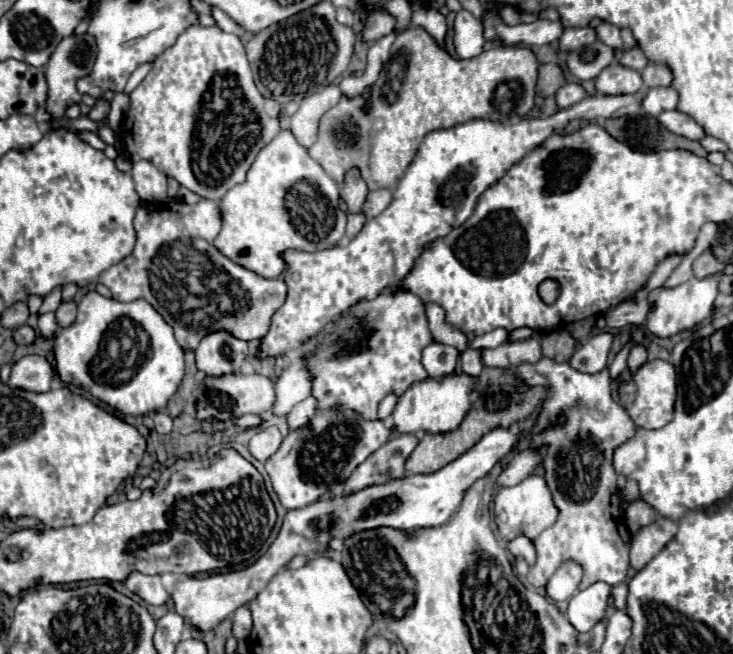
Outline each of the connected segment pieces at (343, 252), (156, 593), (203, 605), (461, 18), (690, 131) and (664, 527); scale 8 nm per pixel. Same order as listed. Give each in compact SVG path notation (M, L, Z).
M647 90L635 92L631 96L589 96L581 100L579 104L559 110L557 114L541 120L541 118L523 118L517 124L499 124L489 120L471 120L447 130L435 130L429 132L419 146L411 166L407 168L403 180L399 180L399 186L393 190L391 204L375 218L367 220L361 232L347 242L347 246L335 246L325 248L323 252L295 252L287 250L283 254L283 260L287 268L283 270L283 280L287 284L287 298L285 304L271 316L271 326L267 336L259 340L259 354L257 358L269 358L269 356L281 356L287 354L293 348L301 348L307 340L311 340L315 334L319 334L331 320L341 316L347 308L361 300L373 300L383 290L393 288L401 282L401 278L413 268L415 258L421 254L425 246L429 246L435 238L449 234L453 228L461 226L473 212L477 196L487 188L487 182L495 182L501 178L515 162L519 162L525 152L537 148L543 140L547 140L555 130L563 130L569 122L593 122L597 118L619 118L629 116L641 110L641 102Z
M131 572L125 580L125 586L139 598L143 598L147 604L163 606L169 598L167 590L161 584L161 576L145 576L141 572Z
M495 428L487 432L471 450L461 454L457 460L449 462L441 470L433 474L407 474L401 480L391 480L381 486L369 486L357 494L319 500L311 506L287 512L281 532L277 540L271 544L267 554L263 554L255 564L241 570L227 573L197 573L193 576L181 576L173 590L171 600L175 604L175 612L187 620L189 626L209 632L227 616L231 616L239 606L251 602L267 584L269 580L287 566L287 562L297 554L311 554L321 552L327 548L331 538L347 538L353 532L365 528L379 528L391 526L403 532L413 534L417 528L427 526L441 526L449 520L449 516L459 508L465 490L477 480L489 474L489 470L505 460L509 452L521 442L523 434L513 428Z
M459 10L453 22L453 44L459 58L473 58L483 52L483 26L467 10Z
M669 110L669 112L663 112L659 116L659 122L673 134L679 134L679 136L685 136L685 138L691 138L691 140L701 140L705 136L703 128L687 114L679 112L679 110Z
M659 518L655 524L641 528L631 540L631 566L635 570L641 570L645 564L649 564L675 536L675 532L677 524L667 518Z

